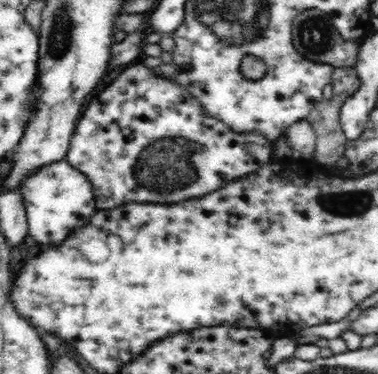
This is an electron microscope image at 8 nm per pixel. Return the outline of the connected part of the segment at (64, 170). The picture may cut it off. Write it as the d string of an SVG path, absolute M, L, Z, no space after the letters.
M53 162L51 166L34 170L18 191L22 194L27 211L28 234L43 246L59 244L73 228L85 226L91 214L97 210L87 175L71 168L67 162Z

